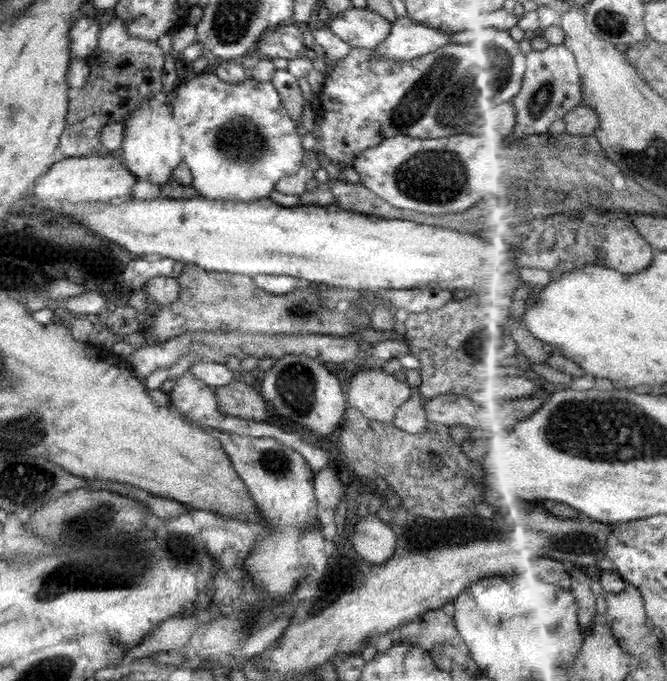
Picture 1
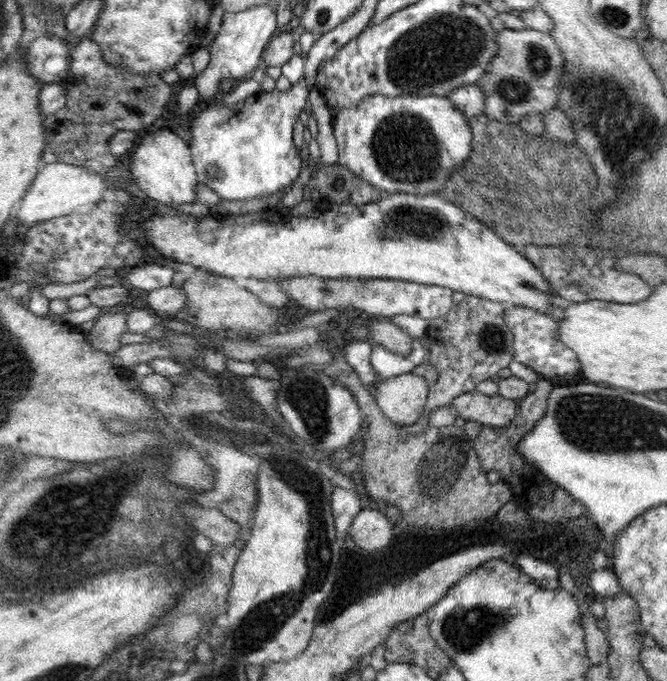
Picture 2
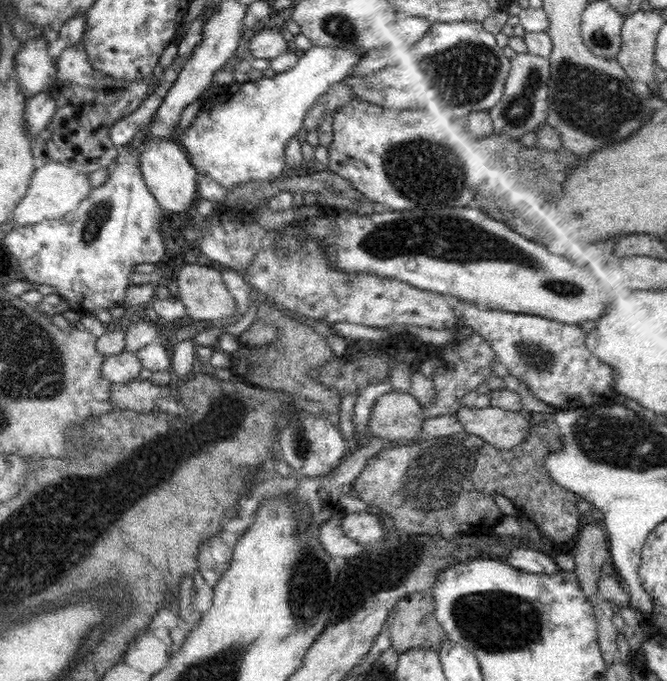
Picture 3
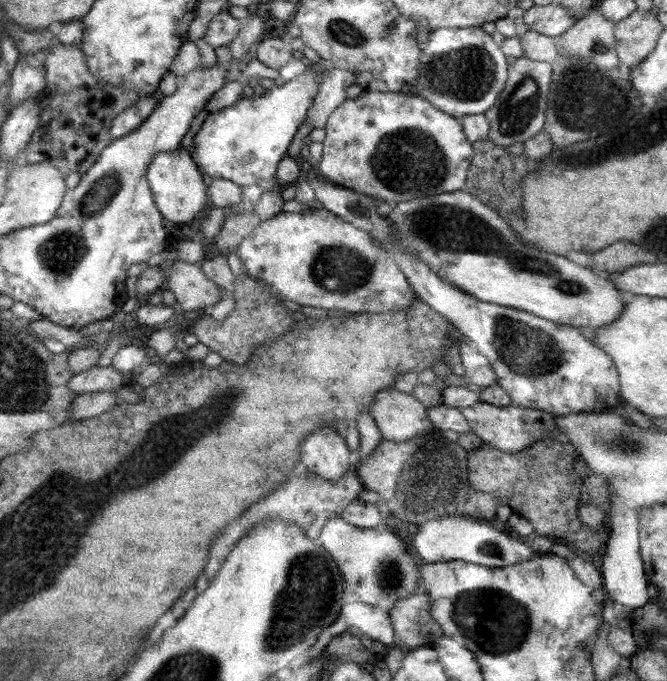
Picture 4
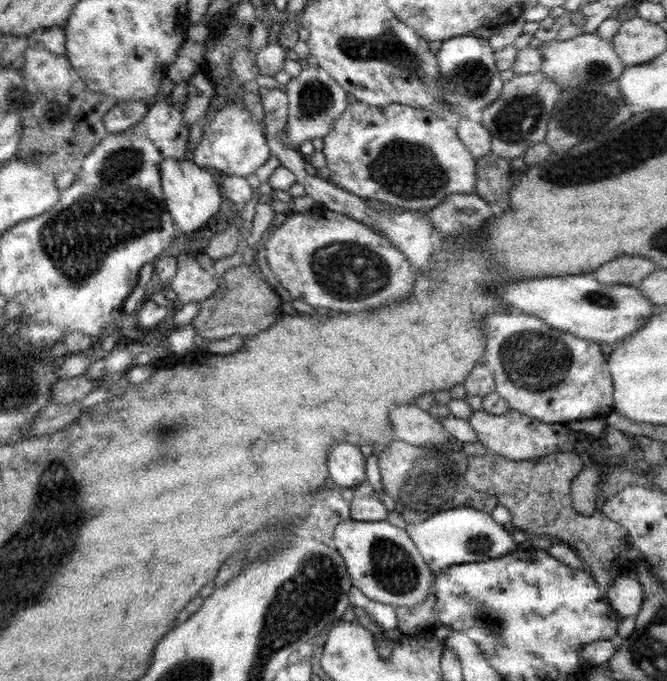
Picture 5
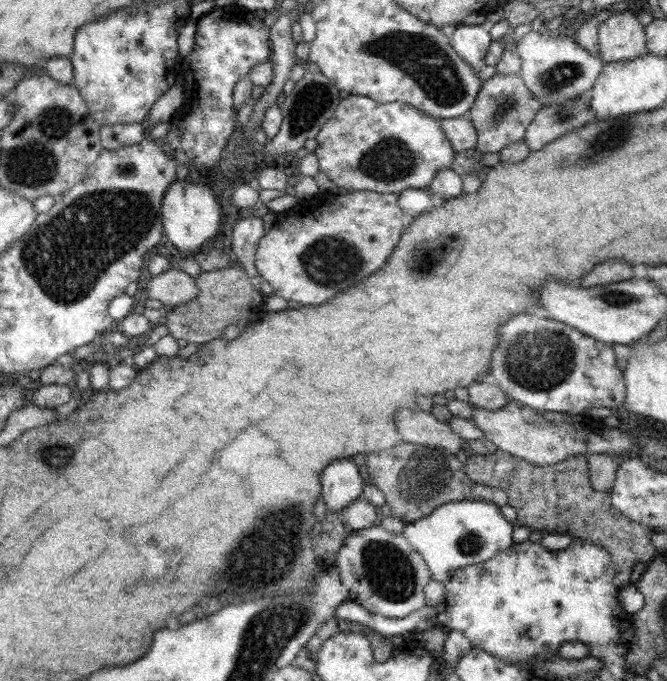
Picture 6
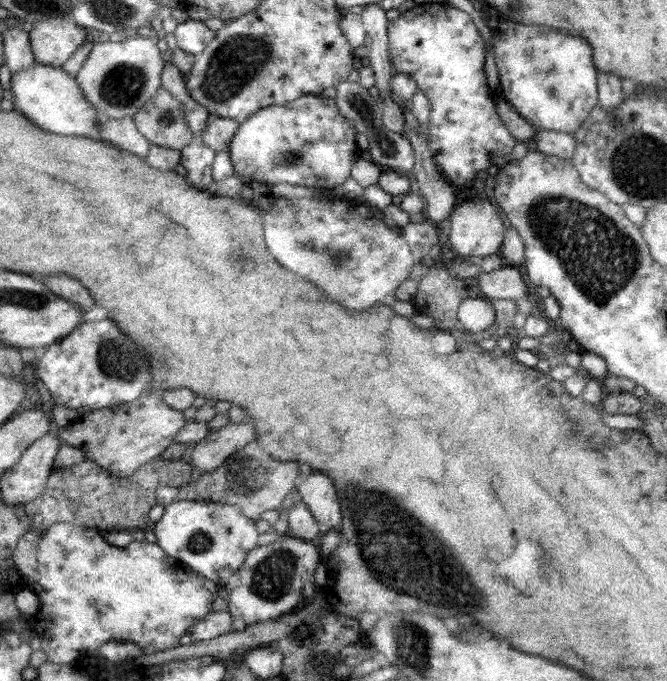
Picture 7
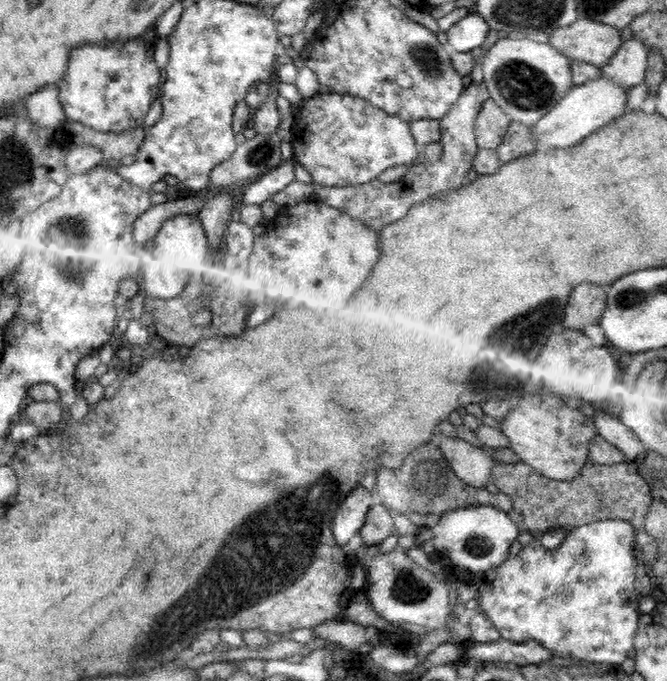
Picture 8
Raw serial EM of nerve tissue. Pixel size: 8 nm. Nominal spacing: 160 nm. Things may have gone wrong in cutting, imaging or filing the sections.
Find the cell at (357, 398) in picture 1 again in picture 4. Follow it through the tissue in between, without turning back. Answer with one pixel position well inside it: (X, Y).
(399, 417)

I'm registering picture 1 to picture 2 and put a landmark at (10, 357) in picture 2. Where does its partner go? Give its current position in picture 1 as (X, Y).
(25, 376)

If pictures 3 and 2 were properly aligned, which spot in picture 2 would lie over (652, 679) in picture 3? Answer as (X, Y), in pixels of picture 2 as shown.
(639, 675)

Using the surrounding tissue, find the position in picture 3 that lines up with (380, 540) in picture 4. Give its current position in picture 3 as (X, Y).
(381, 546)

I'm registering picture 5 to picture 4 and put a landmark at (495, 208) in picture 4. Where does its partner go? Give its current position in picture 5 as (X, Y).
(509, 217)

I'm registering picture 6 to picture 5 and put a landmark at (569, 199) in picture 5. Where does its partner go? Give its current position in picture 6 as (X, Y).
(555, 192)

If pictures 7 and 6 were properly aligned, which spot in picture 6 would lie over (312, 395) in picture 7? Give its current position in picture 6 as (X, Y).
(354, 395)

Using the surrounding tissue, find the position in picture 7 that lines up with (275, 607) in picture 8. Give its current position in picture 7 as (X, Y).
(399, 605)

